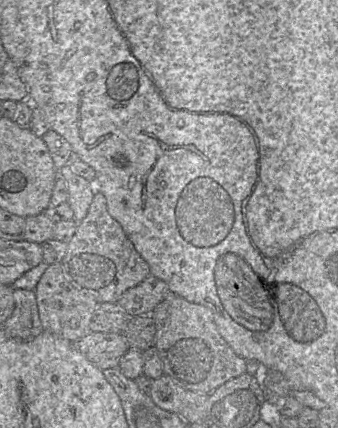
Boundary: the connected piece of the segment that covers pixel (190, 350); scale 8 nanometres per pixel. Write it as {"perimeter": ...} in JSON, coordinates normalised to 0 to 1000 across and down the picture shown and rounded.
{"perimeter":[[[500,689],[450,727],[462,757],[459,813],[479,843],[488,876],[509,881],[547,909],[621,921],[666,893],[728,871],[731,841],[704,832],[651,783],[624,724],[595,710]]]}

